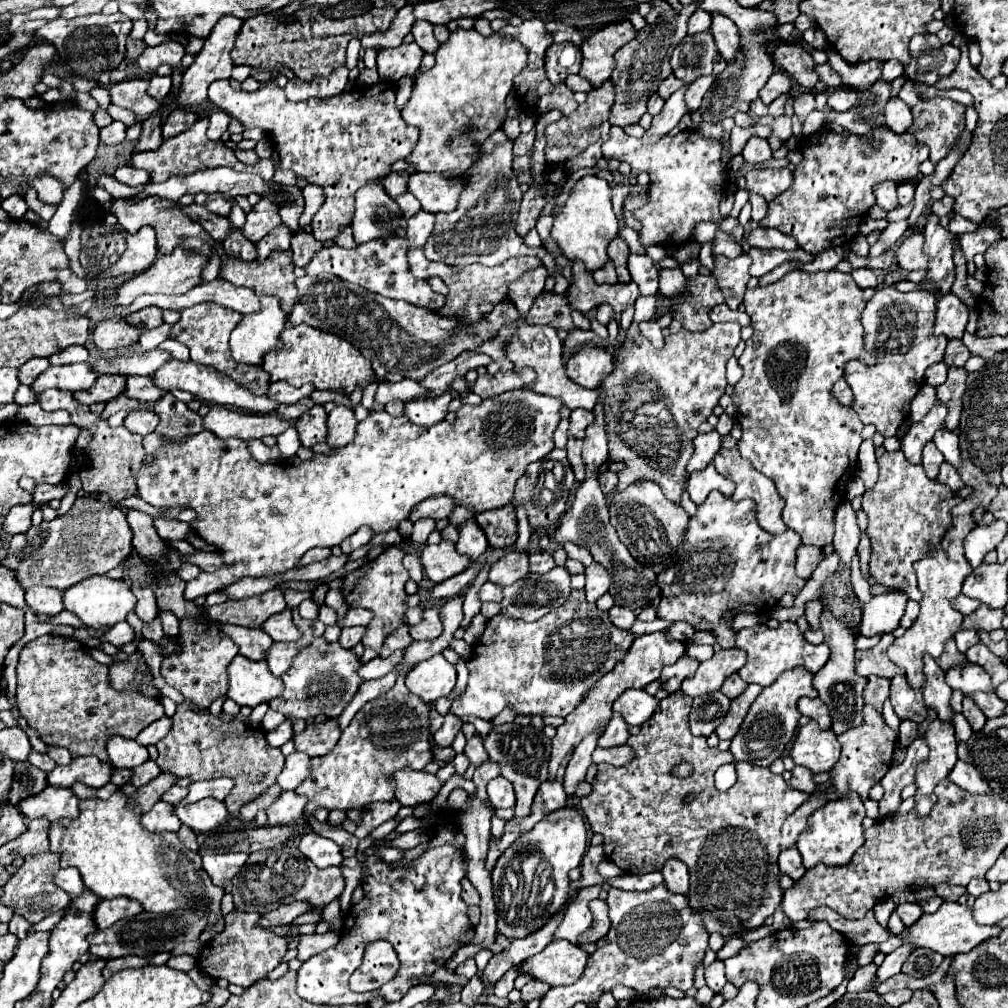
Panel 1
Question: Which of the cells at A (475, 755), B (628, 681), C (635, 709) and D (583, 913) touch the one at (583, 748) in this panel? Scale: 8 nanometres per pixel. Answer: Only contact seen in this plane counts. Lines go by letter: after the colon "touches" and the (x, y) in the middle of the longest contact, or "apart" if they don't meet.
A: apart
B: touches (584, 736)
C: apart
D: apart

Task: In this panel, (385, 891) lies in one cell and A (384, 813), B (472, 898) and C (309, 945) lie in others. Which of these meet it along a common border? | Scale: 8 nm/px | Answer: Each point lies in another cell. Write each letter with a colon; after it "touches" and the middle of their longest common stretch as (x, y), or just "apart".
A: apart
B: touches (461, 892)
C: touches (324, 950)

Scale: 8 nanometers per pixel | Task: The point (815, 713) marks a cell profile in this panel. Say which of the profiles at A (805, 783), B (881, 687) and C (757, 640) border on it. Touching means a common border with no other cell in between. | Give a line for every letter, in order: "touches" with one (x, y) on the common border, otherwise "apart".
A: apart
B: apart
C: apart

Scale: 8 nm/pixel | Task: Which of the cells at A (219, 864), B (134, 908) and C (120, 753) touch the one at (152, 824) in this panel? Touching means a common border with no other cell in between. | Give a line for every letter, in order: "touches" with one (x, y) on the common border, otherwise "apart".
A: apart
B: apart
C: apart

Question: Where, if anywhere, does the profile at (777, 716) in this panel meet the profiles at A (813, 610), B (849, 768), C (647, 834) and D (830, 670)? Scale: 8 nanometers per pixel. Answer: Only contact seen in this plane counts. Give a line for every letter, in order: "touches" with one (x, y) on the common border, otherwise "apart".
A: apart
B: apart
C: touches (746, 761)
D: touches (814, 686)

